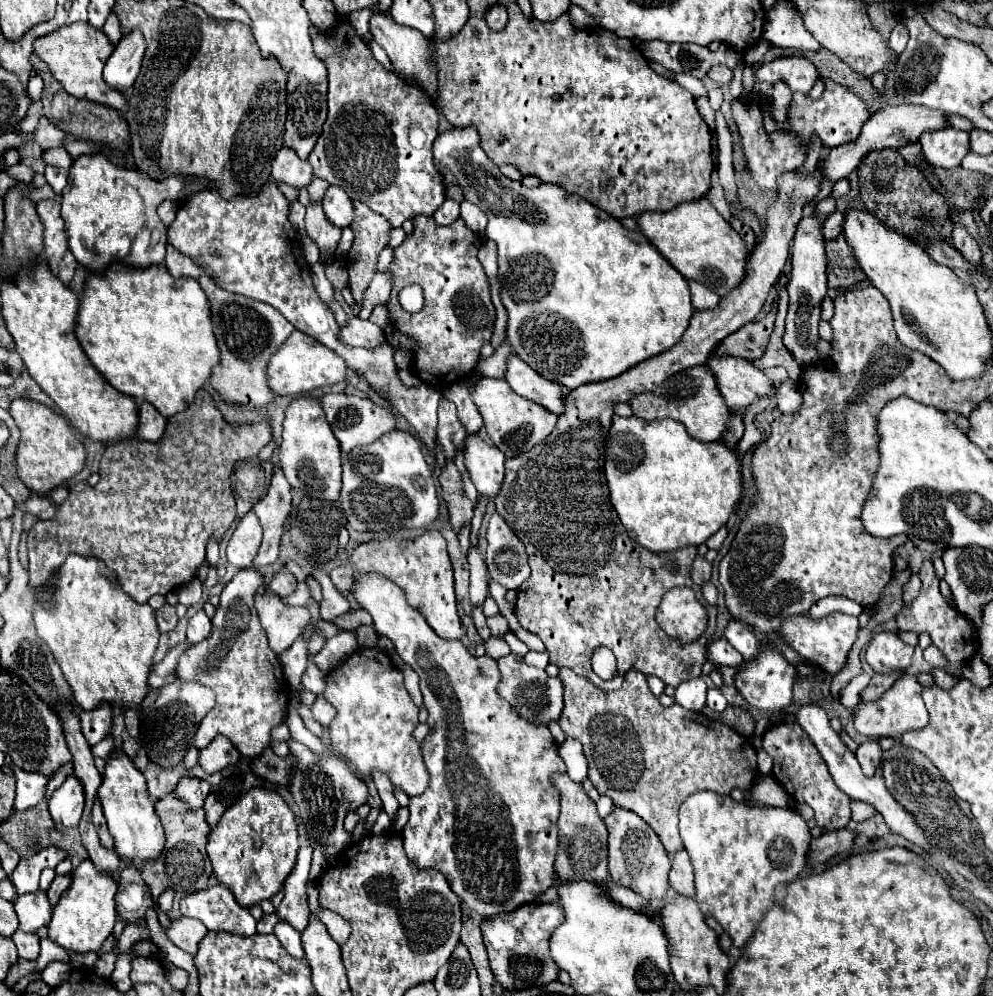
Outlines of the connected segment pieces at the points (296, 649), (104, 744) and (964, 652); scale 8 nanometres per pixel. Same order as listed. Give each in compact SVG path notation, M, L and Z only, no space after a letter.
M299 637L287 651L283 651L283 655L279 655L285 679L289 683L291 689L297 689L301 685L301 675L307 667L307 639Z
M108 734L104 741L99 742L98 744L91 747L91 752L94 757L100 757L106 759L111 750L114 748L114 742L112 739L112 735Z
M925 559L921 569L919 569L919 577L921 577L921 591L919 595L911 601L909 607L903 607L899 611L899 615L895 617L897 621L897 627L899 631L917 631L917 633L923 633L927 631L931 635L931 641L933 645L945 655L949 667L947 667L947 673L955 679L961 679L961 665L965 661L969 661L975 653L977 653L977 641L975 641L975 625L969 623L969 619L965 615L961 615L957 609L949 607L945 603L945 599L941 597L939 593L939 579L935 575L935 569L933 569L933 561L931 559Z

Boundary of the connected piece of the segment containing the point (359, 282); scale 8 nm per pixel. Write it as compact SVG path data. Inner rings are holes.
M353 201L355 219L349 225L355 241L347 255L345 267L349 271L349 287L353 297L361 305L363 291L367 289L371 277L377 273L377 255L387 247L391 225L381 215L375 215L367 205Z

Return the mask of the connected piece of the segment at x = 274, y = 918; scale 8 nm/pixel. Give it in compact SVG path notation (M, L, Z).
M271 913L271 915L263 915L259 921L257 921L257 933L273 933L273 927L275 923L279 923L279 915L277 913Z

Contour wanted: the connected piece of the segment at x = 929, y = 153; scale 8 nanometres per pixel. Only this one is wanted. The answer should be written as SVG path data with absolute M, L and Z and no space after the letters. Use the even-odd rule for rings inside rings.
M943 127L939 131L921 135L919 139L923 147L923 157L931 167L953 169L961 163L961 159L971 151L969 133L953 127Z

